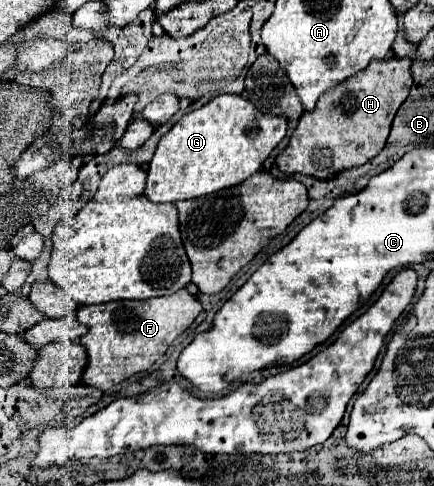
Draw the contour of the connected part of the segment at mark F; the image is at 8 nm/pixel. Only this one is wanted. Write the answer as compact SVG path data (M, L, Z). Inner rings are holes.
M187 289L145 301L109 301L105 305L79 307L77 319L89 327L89 331L81 337L87 351L87 367L81 381L89 387L107 391L109 387L147 371L159 357L165 355L175 337L183 333L199 313L201 303Z

